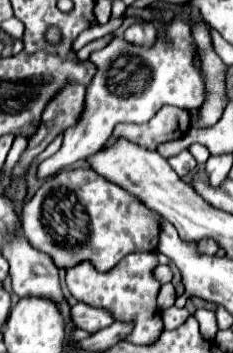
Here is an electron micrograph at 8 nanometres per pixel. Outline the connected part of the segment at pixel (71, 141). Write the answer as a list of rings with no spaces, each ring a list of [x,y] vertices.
[[[173,18],[157,30],[153,46],[139,46],[127,42],[123,36],[115,36],[105,48],[91,52],[89,60],[97,72],[87,86],[85,106],[79,120],[67,128],[63,146],[57,154],[41,162],[39,180],[47,180],[61,168],[71,166],[81,158],[89,158],[109,140],[117,122],[145,124],[161,106],[177,106],[183,110],[201,108],[205,100],[205,86],[199,70],[195,68],[195,46],[189,24]]]

